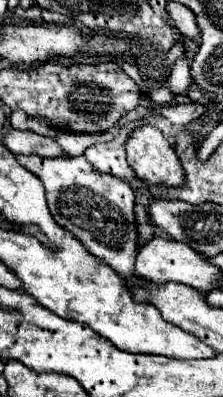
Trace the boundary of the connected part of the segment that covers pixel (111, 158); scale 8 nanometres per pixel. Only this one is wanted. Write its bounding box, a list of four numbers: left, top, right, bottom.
[84,117,146,183]

